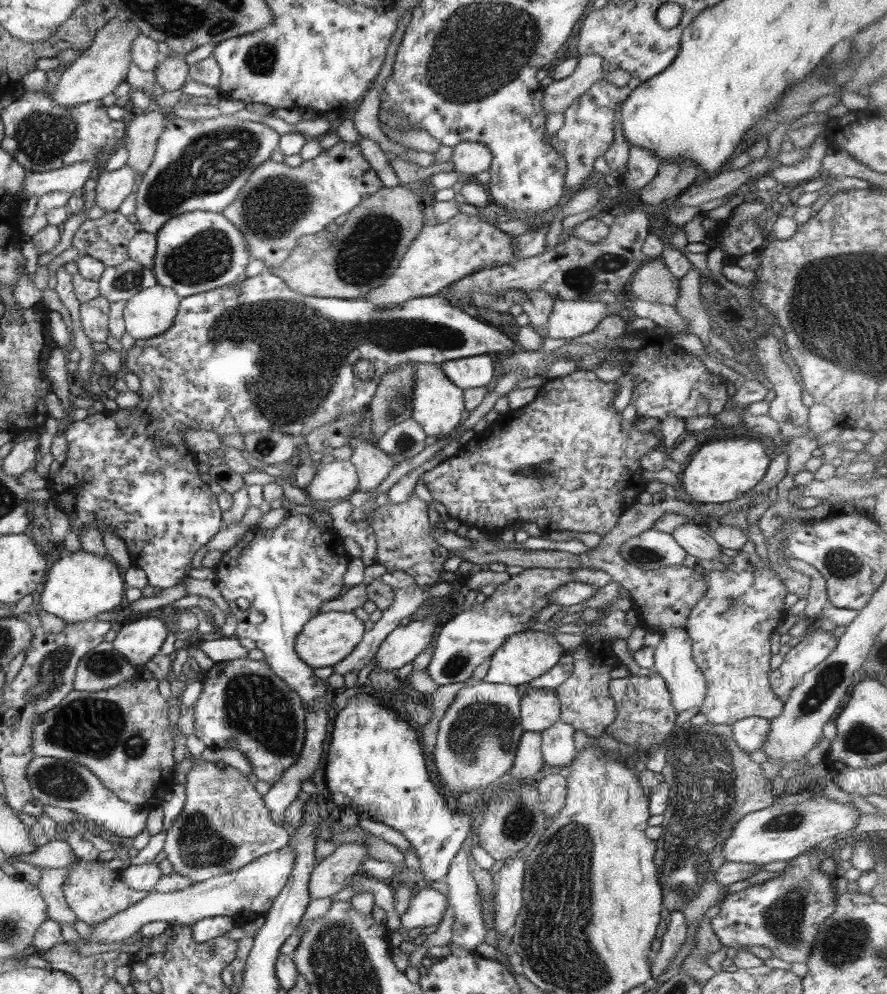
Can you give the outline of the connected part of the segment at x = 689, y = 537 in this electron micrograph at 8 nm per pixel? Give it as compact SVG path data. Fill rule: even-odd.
M691 521L684 526L679 526L674 532L678 544L688 553L699 560L718 559L722 552L722 547L713 536L702 530L699 523Z

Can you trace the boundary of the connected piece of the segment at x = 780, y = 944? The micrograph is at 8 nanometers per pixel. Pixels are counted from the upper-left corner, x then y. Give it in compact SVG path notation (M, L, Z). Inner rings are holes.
M828 845L794 858L776 878L724 895L719 903L720 912L710 919L720 943L736 949L762 946L790 966L795 962L807 964L820 924L836 910L832 880L819 870L820 863L830 854Z

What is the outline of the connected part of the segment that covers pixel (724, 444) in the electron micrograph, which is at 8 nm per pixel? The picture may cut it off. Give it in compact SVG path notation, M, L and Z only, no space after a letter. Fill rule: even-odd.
M751 437L716 440L704 444L682 471L681 488L684 498L694 503L723 503L740 498L754 488L762 478L773 452L769 444Z

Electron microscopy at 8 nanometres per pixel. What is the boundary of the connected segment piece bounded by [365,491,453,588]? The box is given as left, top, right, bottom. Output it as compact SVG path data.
M414 493L403 503L388 503L378 507L365 520L373 529L376 537L376 563L386 566L387 570L402 570L422 588L432 587L442 582L444 562L453 553L442 547L431 533L429 507Z

